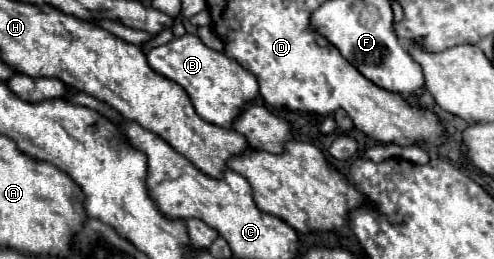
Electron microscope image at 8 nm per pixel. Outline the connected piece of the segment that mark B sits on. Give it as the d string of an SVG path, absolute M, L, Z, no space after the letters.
M185 33L183 37L173 39L167 45L151 49L147 61L159 75L179 83L187 91L191 101L195 97L195 111L199 113L199 117L213 125L231 129L241 111L249 103L259 99L259 83L255 75L245 71L245 67L241 67L235 59L229 59L227 55L203 45L197 35Z

